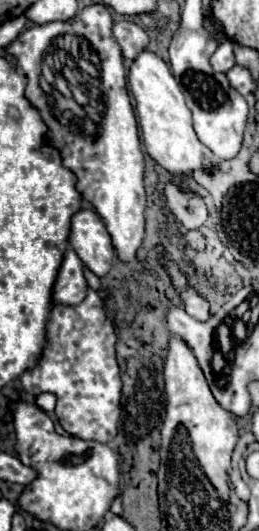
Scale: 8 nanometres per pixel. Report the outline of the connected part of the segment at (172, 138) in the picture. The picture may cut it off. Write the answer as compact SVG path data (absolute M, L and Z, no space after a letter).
M142 50L138 54L128 70L128 88L136 102L135 113L144 149L160 166L172 174L190 176L198 168L210 170L212 164L216 164L216 156L198 140L194 132L192 114L170 72L170 66L158 54L150 50Z

